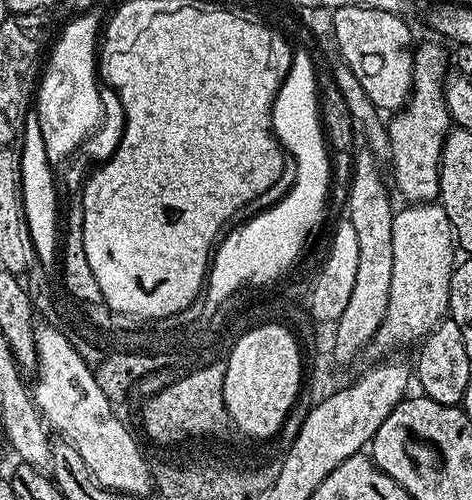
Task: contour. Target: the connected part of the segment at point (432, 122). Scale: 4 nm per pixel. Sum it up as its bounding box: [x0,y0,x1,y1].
[388,51,451,205]

